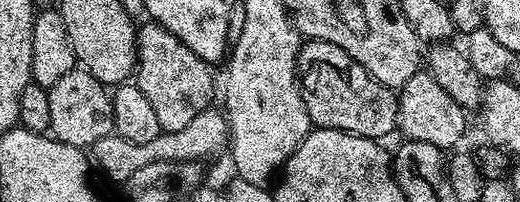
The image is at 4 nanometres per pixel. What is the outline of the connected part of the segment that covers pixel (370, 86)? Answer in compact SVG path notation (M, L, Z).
M305 39L300 45L300 53L296 59L296 74L300 77L300 93L302 102L306 102L306 114L310 114L316 128L333 128L339 132L349 132L355 136L365 136L380 142L391 132L397 131L396 101L397 93L391 88L379 84L361 64L354 62L342 46L334 46L330 42Z

